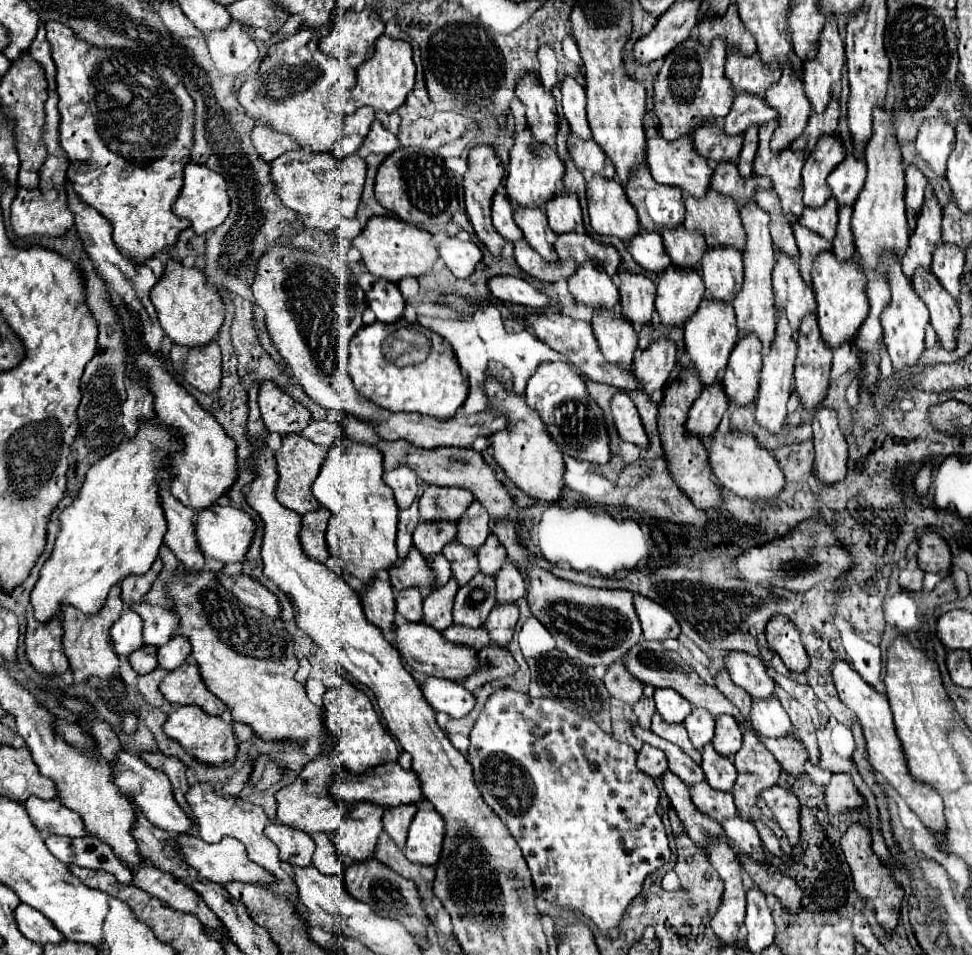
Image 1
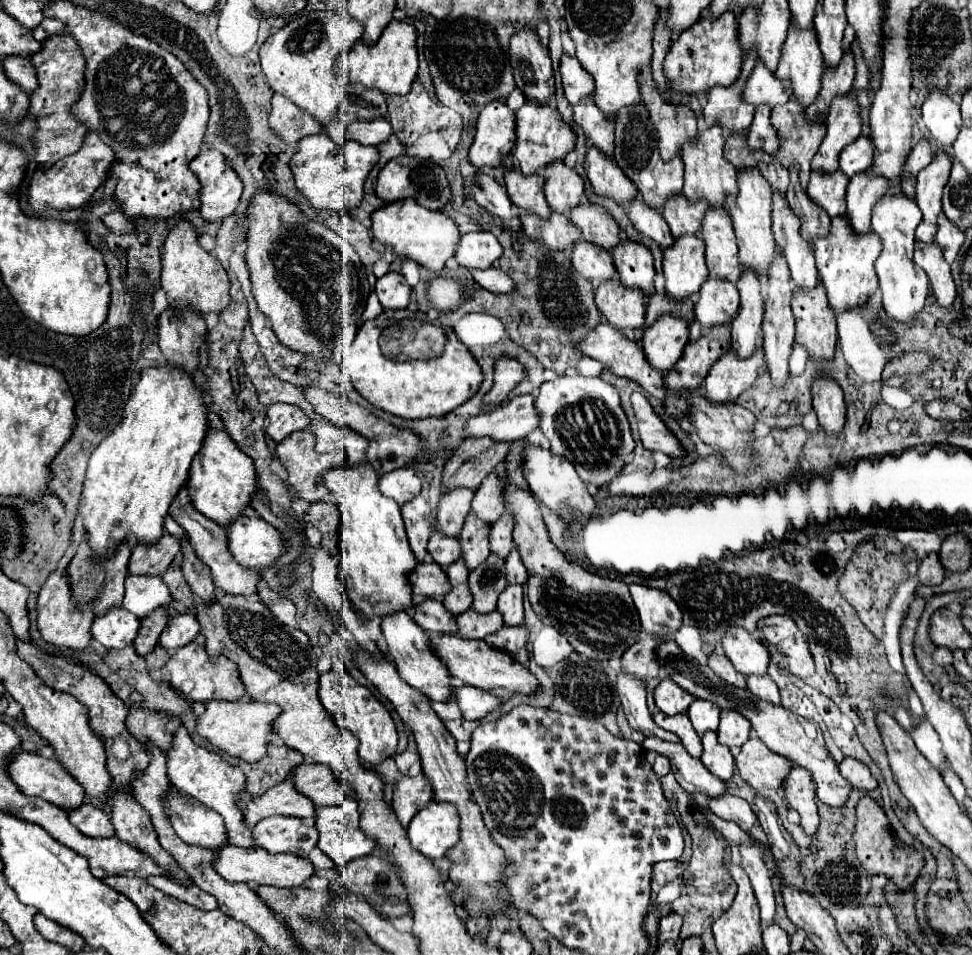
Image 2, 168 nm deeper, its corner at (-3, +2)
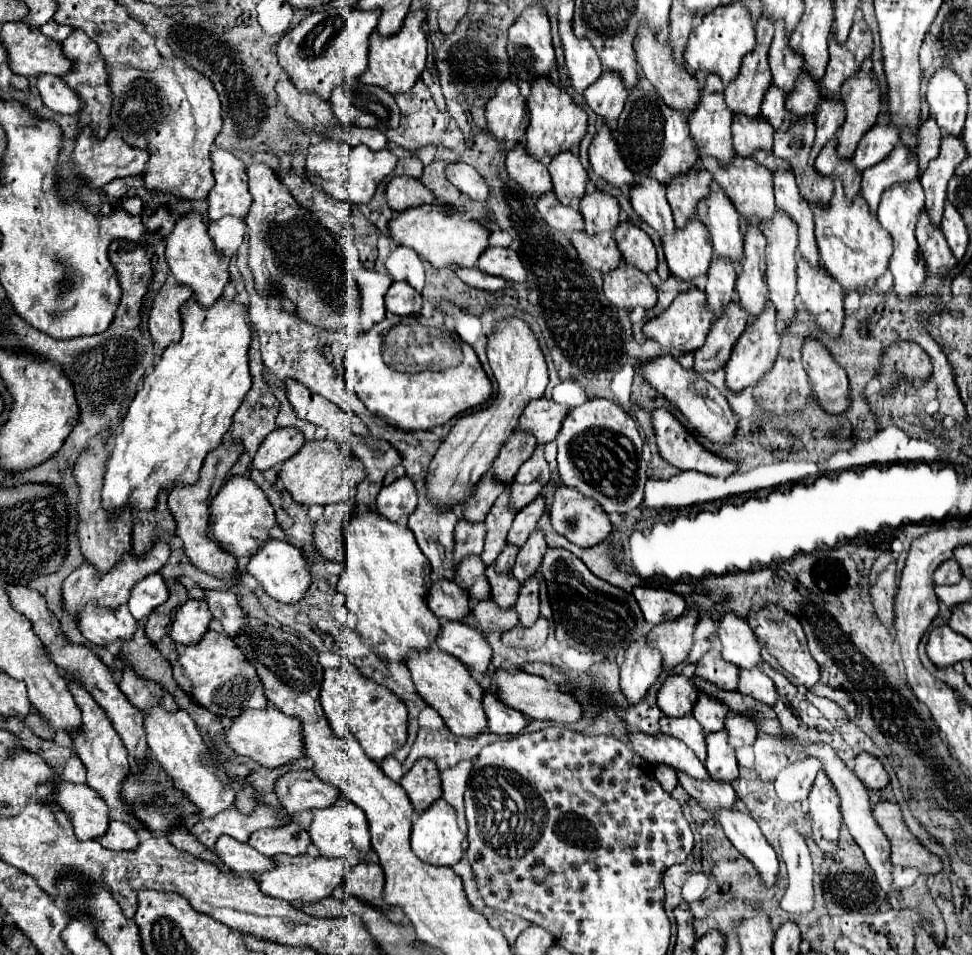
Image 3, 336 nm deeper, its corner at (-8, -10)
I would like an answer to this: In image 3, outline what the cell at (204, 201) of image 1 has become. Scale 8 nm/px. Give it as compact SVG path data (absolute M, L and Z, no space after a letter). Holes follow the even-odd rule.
M228 150L212 152L212 174L216 184L208 196L208 218L212 222L222 216L246 218L252 206L252 196L248 192L246 168Z

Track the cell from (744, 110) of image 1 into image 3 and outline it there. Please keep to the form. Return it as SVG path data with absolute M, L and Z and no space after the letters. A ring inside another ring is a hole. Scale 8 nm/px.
M776 22L774 28L774 40L770 44L770 52L768 52L768 64L770 64L770 72L772 72L772 86L778 86L778 90L782 90L784 94L790 94L796 86L798 76L802 74L802 58L788 48L788 38L784 36L782 30L782 22Z

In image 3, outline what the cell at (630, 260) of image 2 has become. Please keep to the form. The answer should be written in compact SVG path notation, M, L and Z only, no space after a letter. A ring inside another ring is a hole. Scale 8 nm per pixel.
M620 222L618 228L614 230L614 238L628 266L638 268L644 274L650 274L652 270L656 270L658 266L656 248L644 230L632 226L630 222Z

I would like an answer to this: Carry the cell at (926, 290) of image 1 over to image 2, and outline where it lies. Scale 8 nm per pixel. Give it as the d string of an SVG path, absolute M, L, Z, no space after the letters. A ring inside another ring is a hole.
M915 242L915 264L919 264L931 282L931 290L937 298L937 302L943 308L949 308L955 300L955 284L951 278L951 270L949 264L943 258L941 248L937 246L937 242Z

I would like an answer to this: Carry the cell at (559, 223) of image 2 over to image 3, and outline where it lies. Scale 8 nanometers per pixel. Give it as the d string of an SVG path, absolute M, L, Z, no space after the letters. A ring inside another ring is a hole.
M548 192L544 196L538 198L536 202L536 208L542 216L542 220L552 228L552 230L558 230L558 232L564 232L566 236L570 236L572 232L578 232L578 230L584 230L584 222L582 222L582 214L580 210L574 210L570 206L562 206L554 192Z

